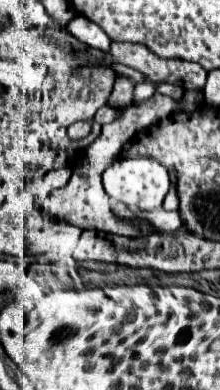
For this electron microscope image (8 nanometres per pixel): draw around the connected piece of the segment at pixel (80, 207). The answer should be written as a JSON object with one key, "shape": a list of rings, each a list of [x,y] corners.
{"shape":[[[187,90],[184,97],[175,103],[171,97],[165,95],[153,95],[145,101],[131,101],[123,107],[117,107],[117,117],[115,121],[111,121],[109,125],[103,125],[101,135],[91,143],[91,147],[87,147],[83,161],[79,165],[73,167],[73,175],[71,181],[67,183],[67,187],[57,189],[49,195],[49,199],[43,203],[43,211],[49,215],[55,215],[59,221],[67,221],[79,229],[99,229],[105,233],[117,233],[117,235],[139,235],[139,231],[129,225],[129,223],[121,223],[109,209],[107,203],[107,193],[103,191],[103,181],[101,181],[101,173],[113,163],[117,161],[117,157],[123,151],[123,145],[127,143],[127,139],[131,139],[131,135],[137,135],[137,131],[151,127],[155,123],[159,123],[163,117],[171,115],[173,111],[194,111],[197,104],[201,104],[204,100],[203,91]]]}

